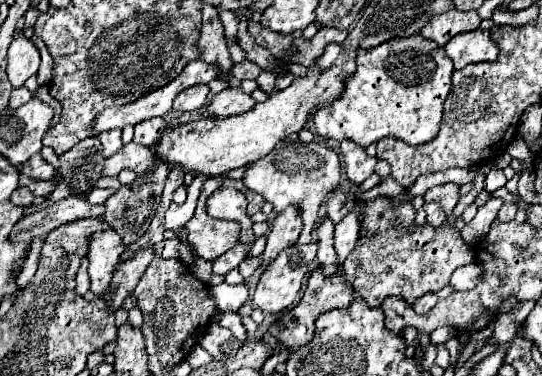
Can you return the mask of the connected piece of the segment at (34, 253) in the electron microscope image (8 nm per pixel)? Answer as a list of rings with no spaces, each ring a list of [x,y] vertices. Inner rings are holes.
[[[36,237],[33,240],[31,244],[31,250],[29,251],[28,256],[24,261],[23,268],[16,278],[16,283],[18,284],[18,292],[20,292],[23,287],[26,287],[35,275],[38,267],[41,247],[43,244],[44,240],[40,237]]]

